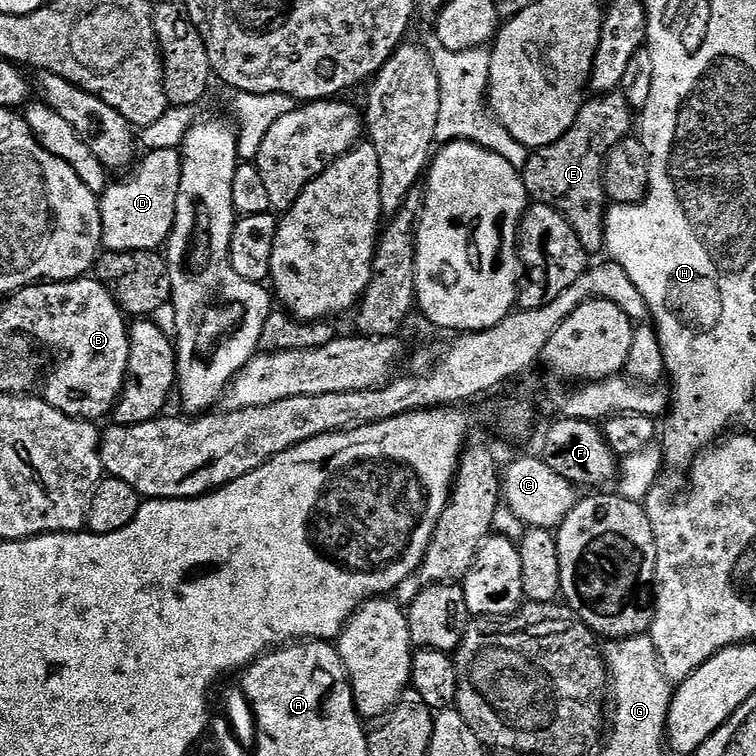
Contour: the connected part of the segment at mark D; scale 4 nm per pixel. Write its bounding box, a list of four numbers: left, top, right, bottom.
[99,148,182,252]

